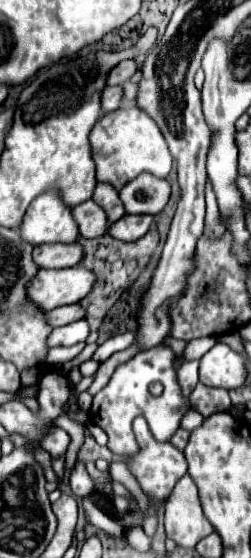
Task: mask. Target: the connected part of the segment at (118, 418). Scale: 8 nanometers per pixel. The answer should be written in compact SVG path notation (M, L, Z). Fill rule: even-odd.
M158 344L156 348L150 348L148 352L138 352L128 362L116 366L108 386L94 396L88 418L92 424L100 426L108 434L108 448L116 456L134 456L140 450L132 430L132 420L136 416L146 418L148 428L158 442L168 442L172 434L178 430L180 420L188 412L190 404L180 396L180 388L174 376L173 360L174 352L162 344ZM152 382L160 382L164 386L164 392L160 396L152 396L148 392L148 386Z

